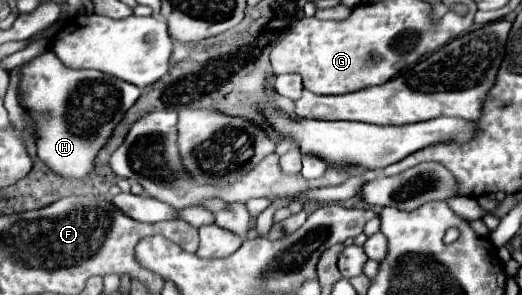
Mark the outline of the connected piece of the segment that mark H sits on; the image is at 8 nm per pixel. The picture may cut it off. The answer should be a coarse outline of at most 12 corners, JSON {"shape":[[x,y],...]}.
{"shape":[[22,64],[20,106],[38,158],[86,178],[138,86],[64,66]]}

